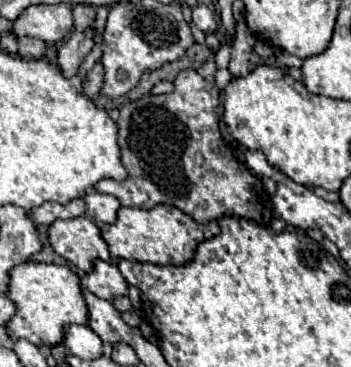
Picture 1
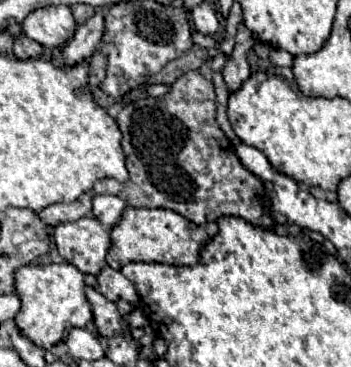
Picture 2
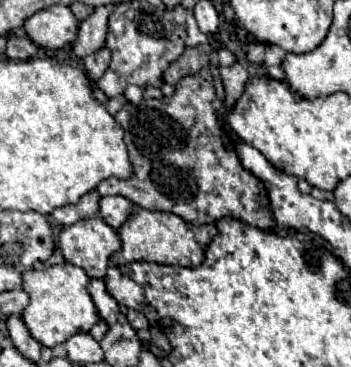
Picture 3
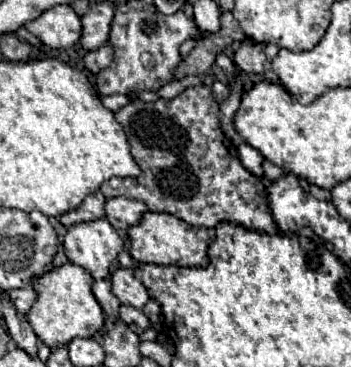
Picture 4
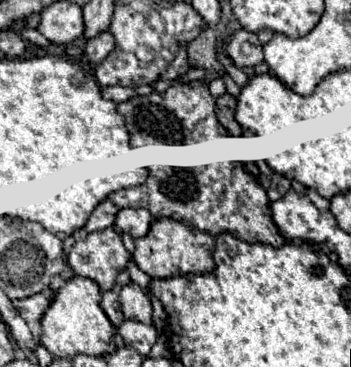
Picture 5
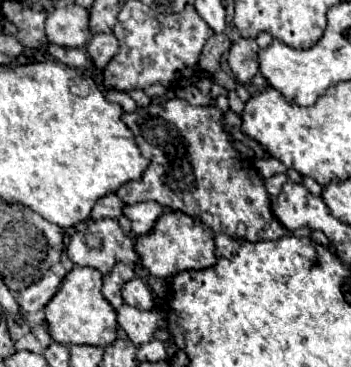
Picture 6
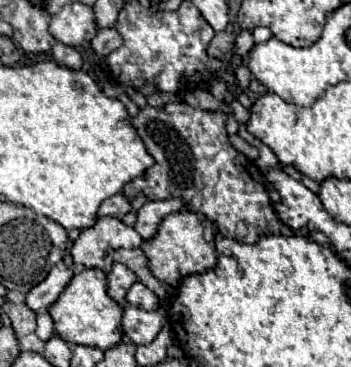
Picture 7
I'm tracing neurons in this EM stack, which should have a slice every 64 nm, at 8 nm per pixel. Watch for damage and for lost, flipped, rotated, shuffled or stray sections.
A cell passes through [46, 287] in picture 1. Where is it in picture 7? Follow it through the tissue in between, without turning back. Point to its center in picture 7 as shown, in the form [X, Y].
[83, 314]

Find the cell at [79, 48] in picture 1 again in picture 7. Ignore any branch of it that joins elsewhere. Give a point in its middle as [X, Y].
[108, 7]

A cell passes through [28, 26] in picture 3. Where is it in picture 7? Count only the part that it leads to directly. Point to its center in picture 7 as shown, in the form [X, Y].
[75, 26]

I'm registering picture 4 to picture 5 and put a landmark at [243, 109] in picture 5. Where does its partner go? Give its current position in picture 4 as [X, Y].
[246, 120]

